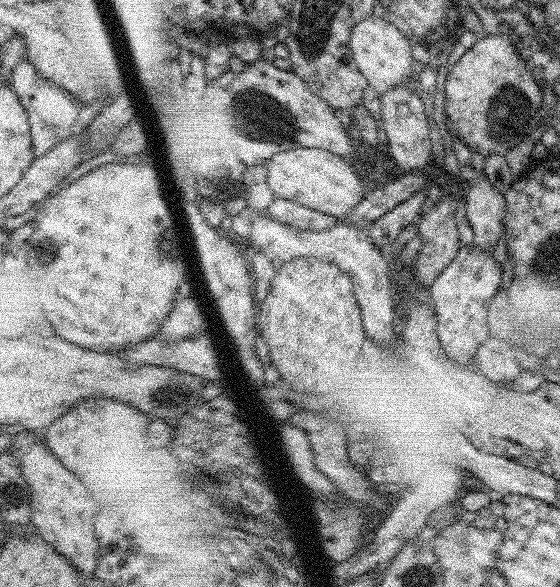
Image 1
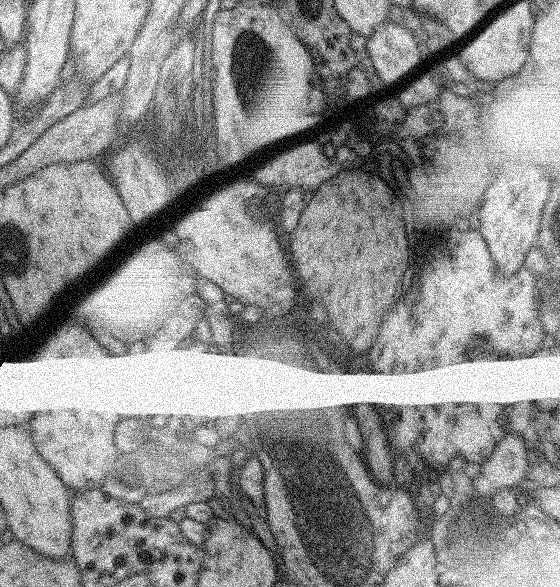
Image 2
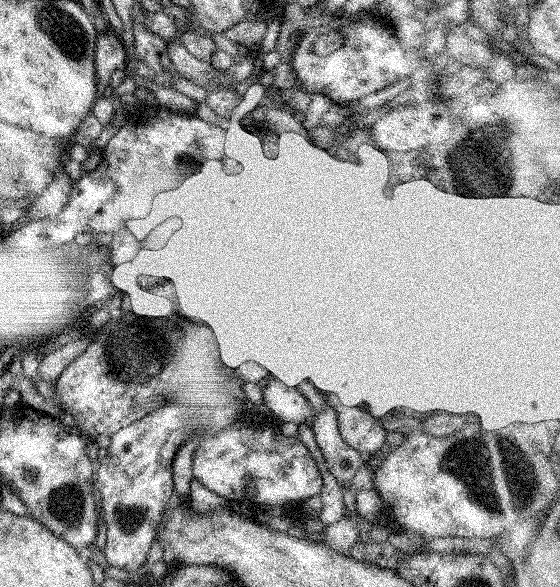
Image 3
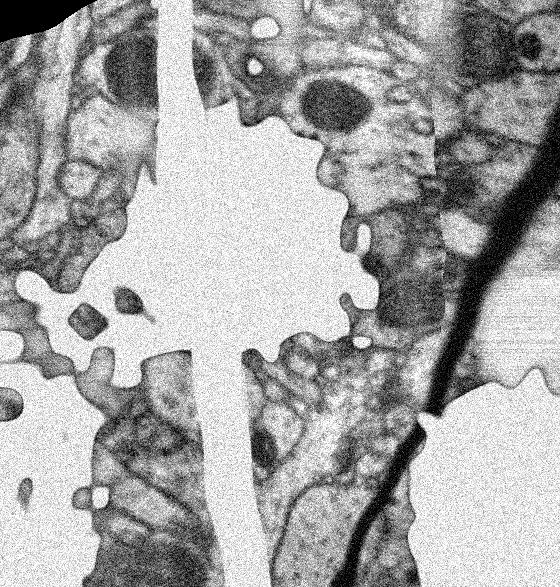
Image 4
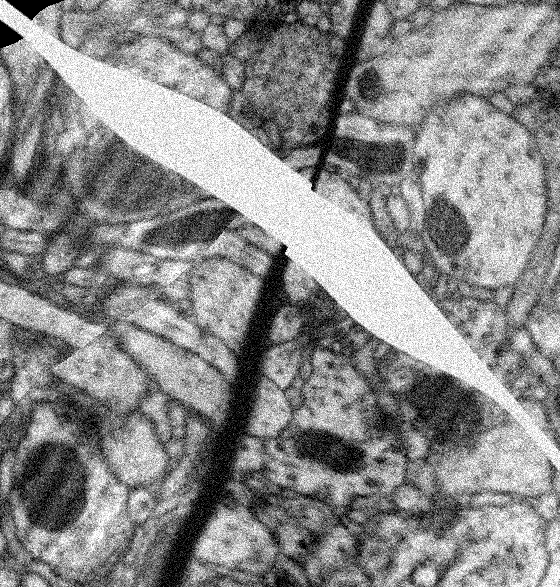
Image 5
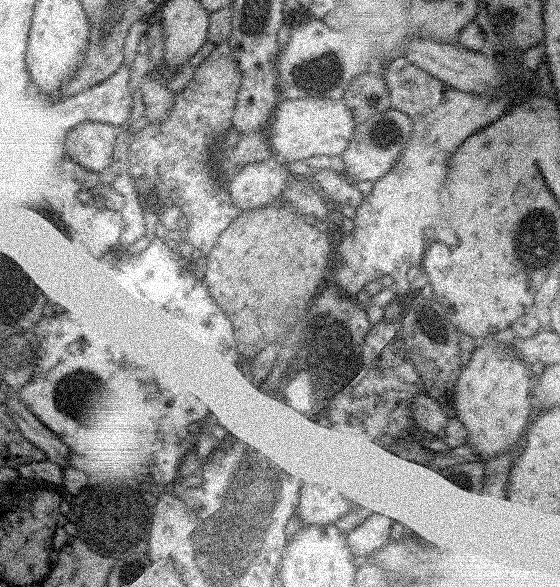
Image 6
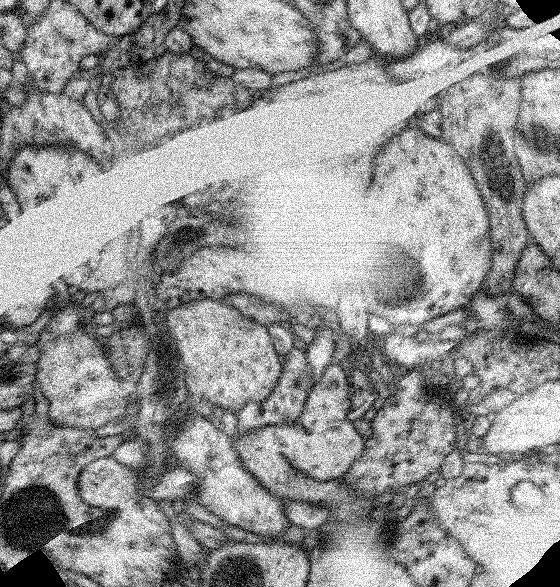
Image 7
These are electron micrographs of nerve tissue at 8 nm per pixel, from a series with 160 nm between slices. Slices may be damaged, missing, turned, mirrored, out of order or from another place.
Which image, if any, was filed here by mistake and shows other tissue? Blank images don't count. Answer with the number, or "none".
3

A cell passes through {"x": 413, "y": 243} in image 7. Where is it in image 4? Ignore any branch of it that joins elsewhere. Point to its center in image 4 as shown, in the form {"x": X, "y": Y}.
{"x": 332, "y": 547}

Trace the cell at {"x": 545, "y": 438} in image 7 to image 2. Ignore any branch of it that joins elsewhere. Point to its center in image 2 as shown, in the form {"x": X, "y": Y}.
{"x": 109, "y": 18}

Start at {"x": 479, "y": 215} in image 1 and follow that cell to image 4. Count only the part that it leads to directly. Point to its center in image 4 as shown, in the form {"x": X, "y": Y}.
{"x": 78, "y": 179}

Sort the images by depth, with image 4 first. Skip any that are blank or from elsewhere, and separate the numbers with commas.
4, 6, 2, 1, 5, 7

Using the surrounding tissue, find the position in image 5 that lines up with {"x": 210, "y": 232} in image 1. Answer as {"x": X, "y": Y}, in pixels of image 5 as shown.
{"x": 325, "y": 330}

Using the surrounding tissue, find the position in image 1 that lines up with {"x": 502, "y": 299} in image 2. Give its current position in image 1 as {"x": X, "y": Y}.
{"x": 464, "y": 352}

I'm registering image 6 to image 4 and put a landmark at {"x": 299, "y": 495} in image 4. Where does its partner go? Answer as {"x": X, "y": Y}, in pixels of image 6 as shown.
{"x": 458, "y": 163}

